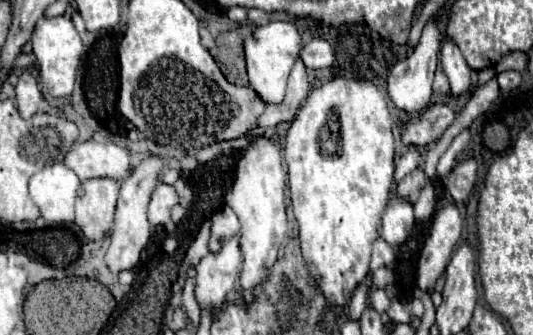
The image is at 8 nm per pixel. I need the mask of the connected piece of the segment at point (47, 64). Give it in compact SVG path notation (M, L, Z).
M57 16L57 18L41 18L35 26L33 32L33 54L39 62L39 78L41 84L47 88L47 92L53 98L67 98L73 92L73 84L75 84L75 74L77 74L77 66L79 66L79 58L83 52L83 44L81 38L71 22L71 18L67 16Z

